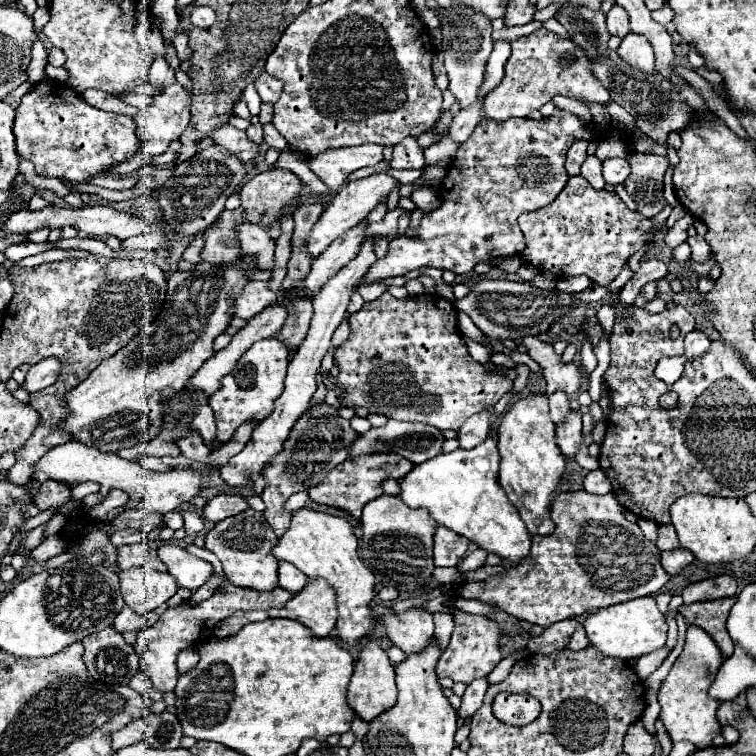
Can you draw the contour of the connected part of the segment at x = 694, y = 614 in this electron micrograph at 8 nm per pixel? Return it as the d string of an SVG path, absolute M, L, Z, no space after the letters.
M726 598L726 600L712 600L712 602L698 602L698 604L690 604L690 608L680 606L680 614L684 616L688 626L698 626L704 632L708 632L712 636L712 640L718 644L718 648L722 650L724 658L732 656L734 650L734 642L728 636L726 630L726 618L730 608L734 606L734 598Z

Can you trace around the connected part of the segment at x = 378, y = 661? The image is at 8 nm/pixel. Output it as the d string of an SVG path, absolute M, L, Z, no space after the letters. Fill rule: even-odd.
M374 638L366 642L366 648L360 652L360 660L356 662L354 676L348 684L348 704L364 722L372 722L376 716L392 708L396 702L396 682L394 682L394 666L388 660L386 652L378 646Z

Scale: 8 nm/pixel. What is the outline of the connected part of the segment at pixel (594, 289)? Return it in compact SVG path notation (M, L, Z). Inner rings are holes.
M592 284L592 286L590 286L590 288L586 288L584 292L574 294L574 298L576 298L576 300L580 300L580 302L600 302L606 294L608 294L608 290L606 290L606 288L598 286L598 284Z

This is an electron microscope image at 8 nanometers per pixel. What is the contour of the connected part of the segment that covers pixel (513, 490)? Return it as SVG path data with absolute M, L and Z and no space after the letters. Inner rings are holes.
M534 394L514 402L500 418L498 426L498 450L500 450L500 484L512 504L518 508L532 536L552 534L554 522L550 518L552 494L562 482L566 470L566 458L556 444L554 422L548 416L546 396Z

